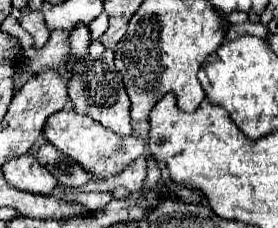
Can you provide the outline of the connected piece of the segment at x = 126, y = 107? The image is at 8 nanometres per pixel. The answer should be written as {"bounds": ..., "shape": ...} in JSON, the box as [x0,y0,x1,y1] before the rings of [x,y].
{"bounds":[70,50,132,136],"shape":[[[106,50],[102,58],[80,58],[78,64],[74,64],[74,78],[70,80],[70,100],[74,102],[74,110],[78,114],[88,114],[108,130],[130,136],[132,126],[130,126],[130,98],[126,94],[122,76],[114,68],[114,52]]]}

